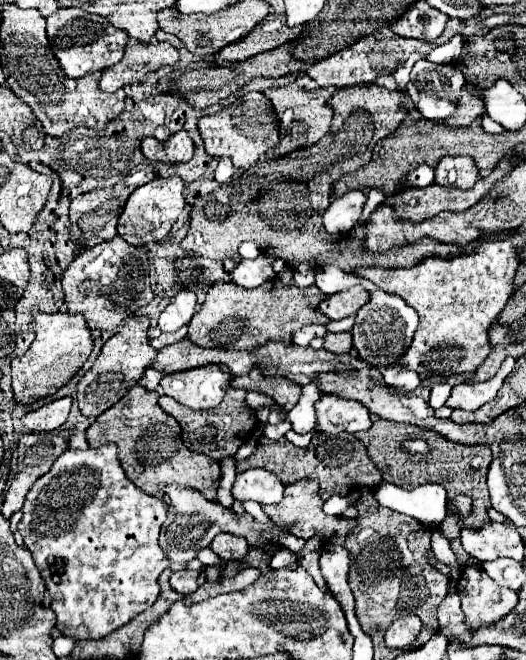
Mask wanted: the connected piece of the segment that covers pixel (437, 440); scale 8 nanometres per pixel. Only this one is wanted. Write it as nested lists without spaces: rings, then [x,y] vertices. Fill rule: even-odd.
[[[372,416],[370,430],[362,430],[354,436],[366,446],[370,460],[380,468],[382,478],[386,482],[392,482],[400,488],[416,488],[424,482],[444,484],[448,490],[448,498],[454,498],[456,494],[468,494],[474,502],[474,510],[466,518],[460,520],[462,528],[478,530],[486,522],[490,522],[490,516],[488,516],[490,498],[488,498],[488,486],[486,486],[486,474],[488,474],[488,466],[492,462],[490,446],[462,446],[456,442],[448,442],[446,438],[432,434],[430,430],[422,430],[412,424],[398,424],[398,422],[382,420],[378,416]],[[414,438],[424,438],[430,452],[428,454],[404,452],[402,444],[406,440],[414,440]]]

